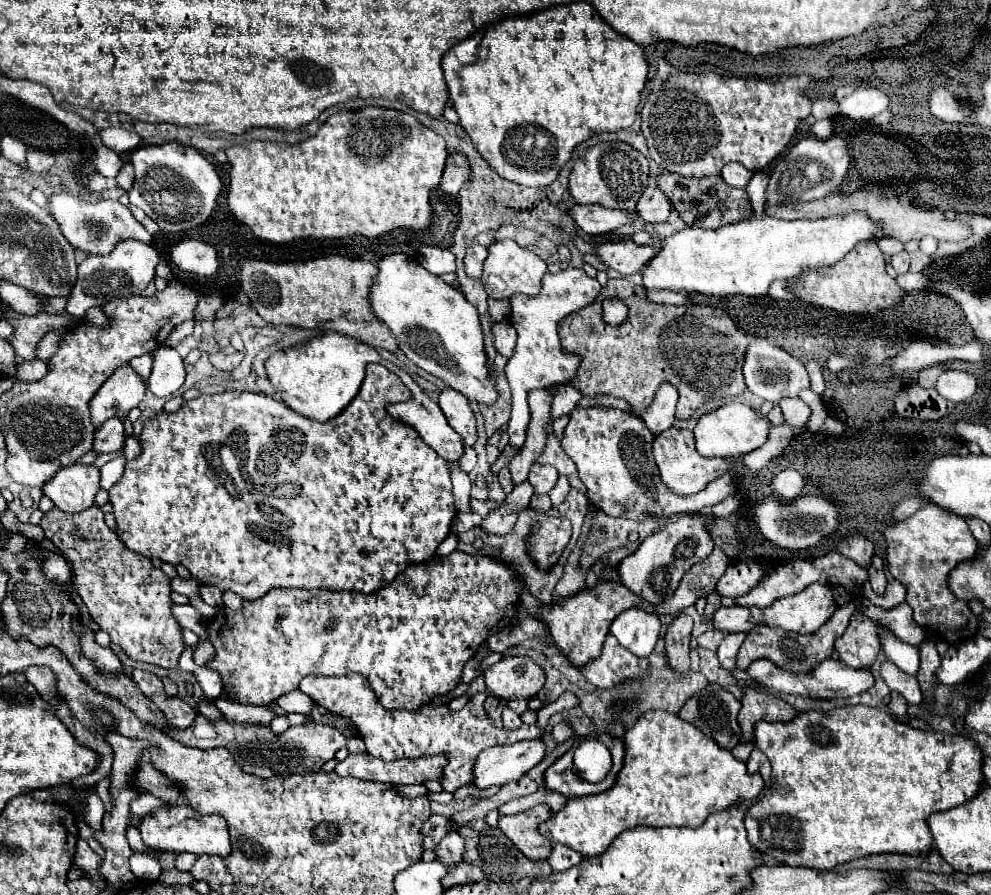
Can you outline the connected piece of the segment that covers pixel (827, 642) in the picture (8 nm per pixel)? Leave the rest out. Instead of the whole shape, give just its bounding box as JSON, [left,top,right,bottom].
[738,602,856,672]

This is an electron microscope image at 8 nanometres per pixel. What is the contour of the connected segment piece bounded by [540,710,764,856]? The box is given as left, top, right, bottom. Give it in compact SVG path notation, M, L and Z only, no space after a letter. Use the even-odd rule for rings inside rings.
M652 710L652 712L646 712L644 716L638 718L638 722L624 734L624 746L626 746L626 754L624 754L624 766L622 770L618 772L618 778L616 778L616 784L602 792L602 794L596 794L596 796L586 796L586 798L572 798L566 802L566 806L560 810L560 812L554 812L550 816L550 820L542 822L540 824L540 834L550 840L550 842L560 842L560 844L566 844L570 846L572 850L584 854L584 856L600 856L606 852L606 848L612 844L612 840L622 832L622 830L630 830L630 828L636 828L640 824L646 824L646 826L690 826L690 828L696 828L700 824L704 824L704 820L712 814L712 812L718 812L718 810L726 810L730 806L734 806L734 802L738 802L738 798L756 798L760 794L760 790L764 788L764 780L760 778L760 774L754 774L750 776L748 770L746 770L746 764L736 760L732 756L730 750L722 750L718 748L718 744L704 736L696 726L690 726L688 722L680 720L676 714L670 714L670 712L664 712L664 710Z

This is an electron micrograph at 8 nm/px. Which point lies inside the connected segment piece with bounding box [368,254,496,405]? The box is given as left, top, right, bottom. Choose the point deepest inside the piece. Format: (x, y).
(436, 327)

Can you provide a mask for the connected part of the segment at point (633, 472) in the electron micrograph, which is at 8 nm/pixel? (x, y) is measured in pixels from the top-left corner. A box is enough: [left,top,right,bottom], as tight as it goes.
[560,406,734,518]

